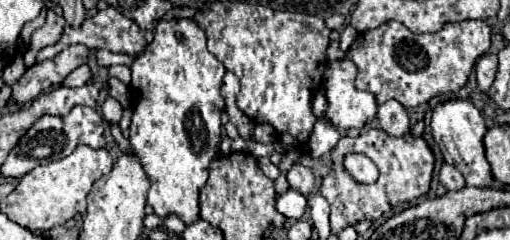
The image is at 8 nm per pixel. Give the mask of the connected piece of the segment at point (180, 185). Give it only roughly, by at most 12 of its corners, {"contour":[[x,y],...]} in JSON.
{"contour":[[195,20],[131,64],[129,142],[157,216],[199,220],[225,66]]}

